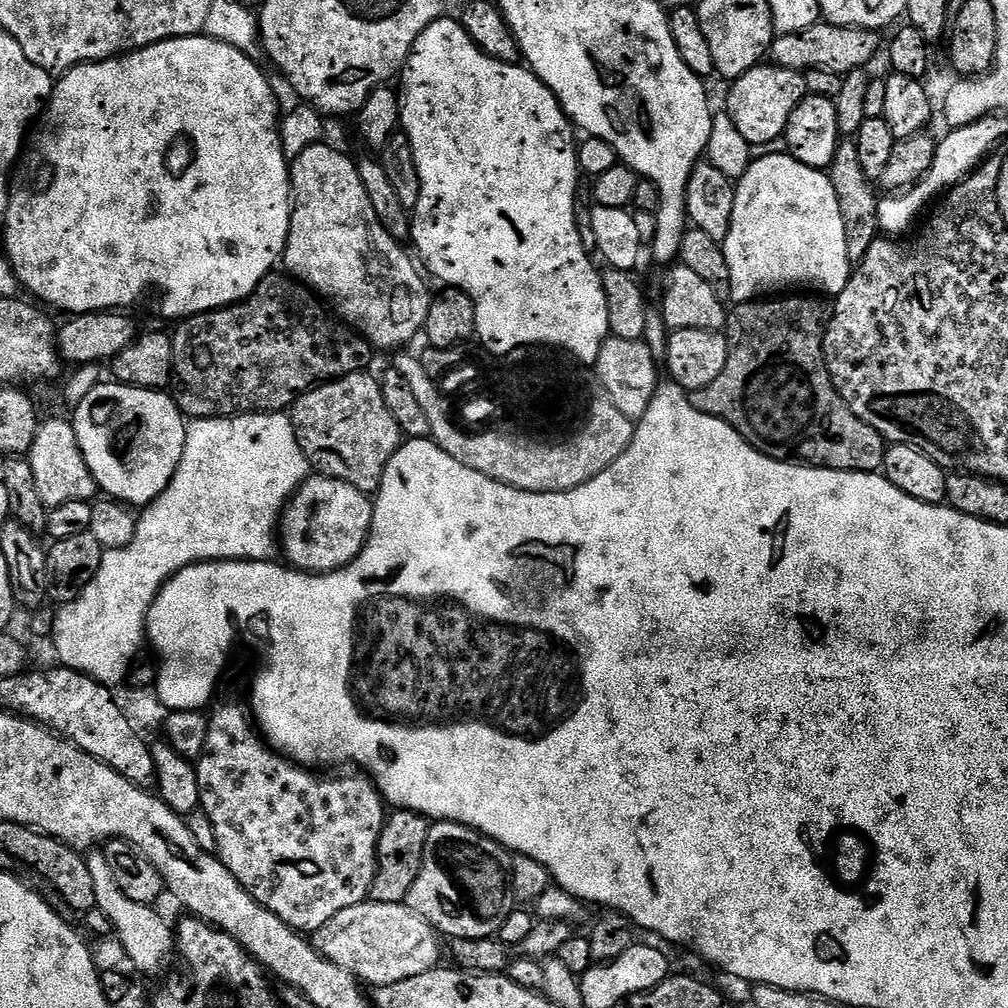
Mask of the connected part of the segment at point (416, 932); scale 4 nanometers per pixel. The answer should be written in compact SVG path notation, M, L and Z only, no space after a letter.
M365 902L350 906L350 910L334 914L326 926L311 933L310 939L312 945L330 962L342 966L342 970L354 974L357 980L368 986L402 982L406 978L426 974L441 963L441 937L431 924L410 910L407 903Z

